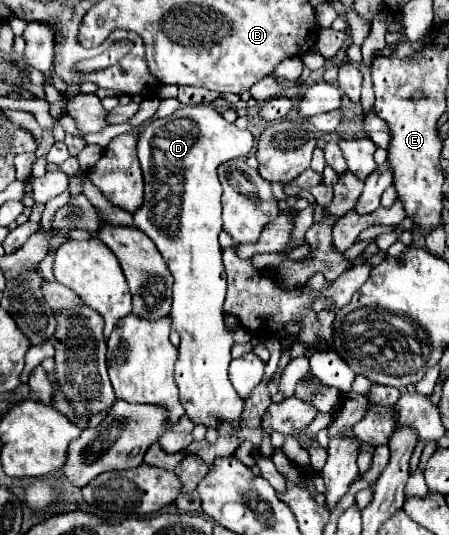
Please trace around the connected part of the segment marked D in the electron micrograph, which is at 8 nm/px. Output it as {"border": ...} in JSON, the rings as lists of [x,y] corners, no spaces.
{"border":[[[191,104],[181,106],[169,118],[155,120],[147,126],[137,138],[139,162],[145,178],[145,198],[137,212],[133,212],[133,224],[145,232],[161,256],[165,258],[169,272],[175,278],[173,284],[173,306],[171,320],[173,328],[181,336],[179,360],[175,364],[175,380],[179,386],[179,396],[185,408],[185,414],[193,424],[203,424],[215,428],[217,436],[233,438],[239,424],[245,402],[233,390],[227,368],[231,362],[231,346],[235,342],[249,342],[254,335],[242,327],[235,334],[229,334],[223,326],[223,302],[227,294],[227,276],[221,262],[221,246],[217,236],[221,232],[221,184],[217,180],[217,166],[239,156],[247,156],[253,148],[253,136],[247,130],[239,130],[235,124],[229,124],[211,104]]]}

